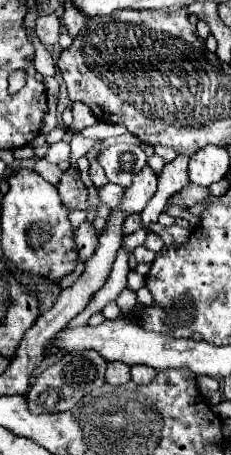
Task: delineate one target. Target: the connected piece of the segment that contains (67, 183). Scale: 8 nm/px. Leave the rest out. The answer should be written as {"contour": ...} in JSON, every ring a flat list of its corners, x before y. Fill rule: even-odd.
{"contour":[[74,169,66,171,58,183,58,195,62,199,62,207,68,207,68,211,88,211,88,189,80,181]]}

